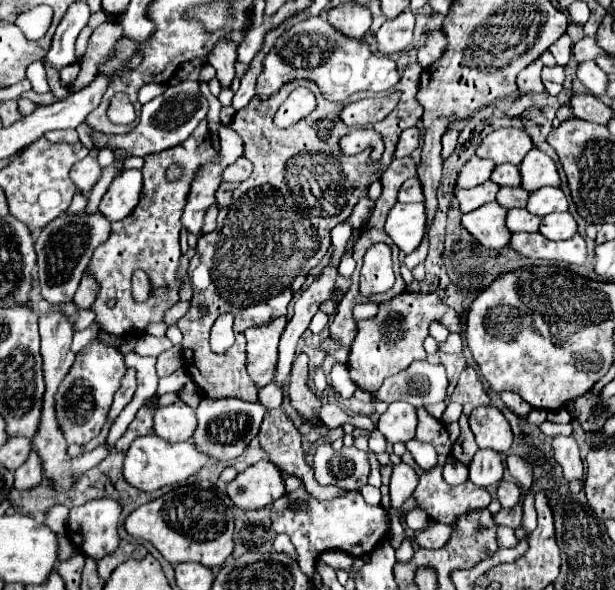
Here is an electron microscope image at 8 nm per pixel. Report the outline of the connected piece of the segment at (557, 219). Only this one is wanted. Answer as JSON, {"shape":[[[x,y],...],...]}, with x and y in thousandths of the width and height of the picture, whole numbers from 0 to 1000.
{"shape":[[[898,359],[881,369],[878,397],[891,400],[891,407],[924,407],[940,397],[940,380],[927,359]]]}

